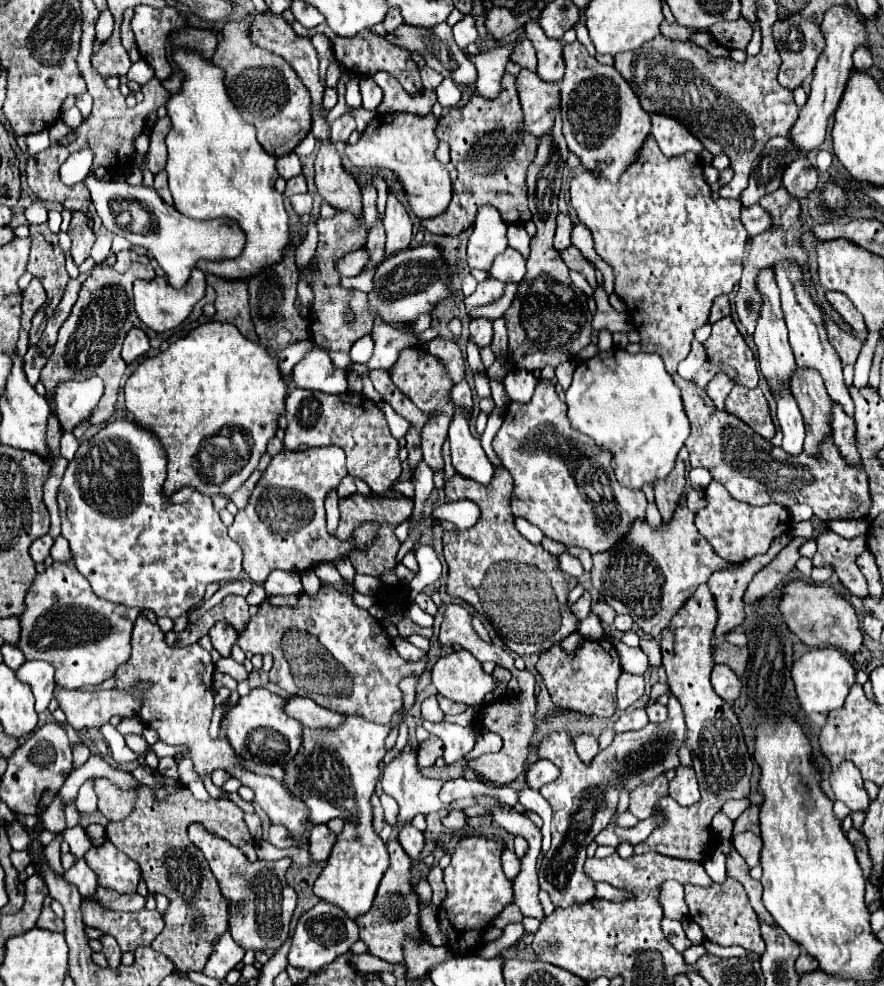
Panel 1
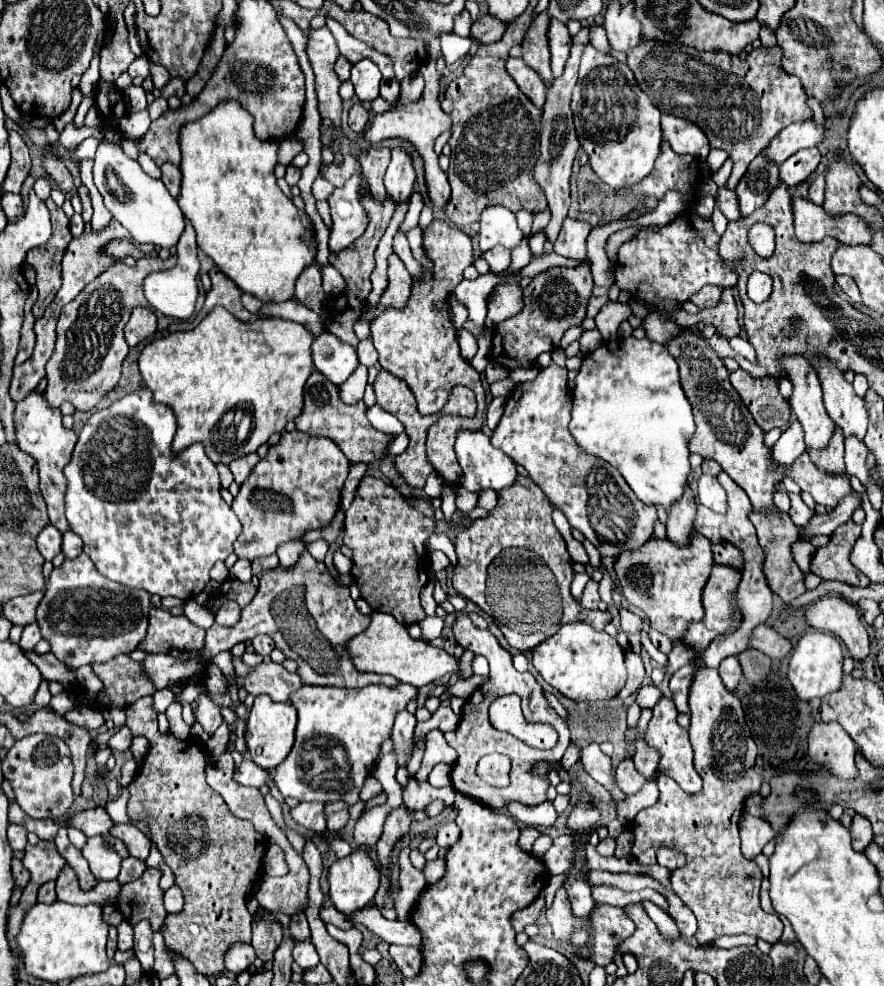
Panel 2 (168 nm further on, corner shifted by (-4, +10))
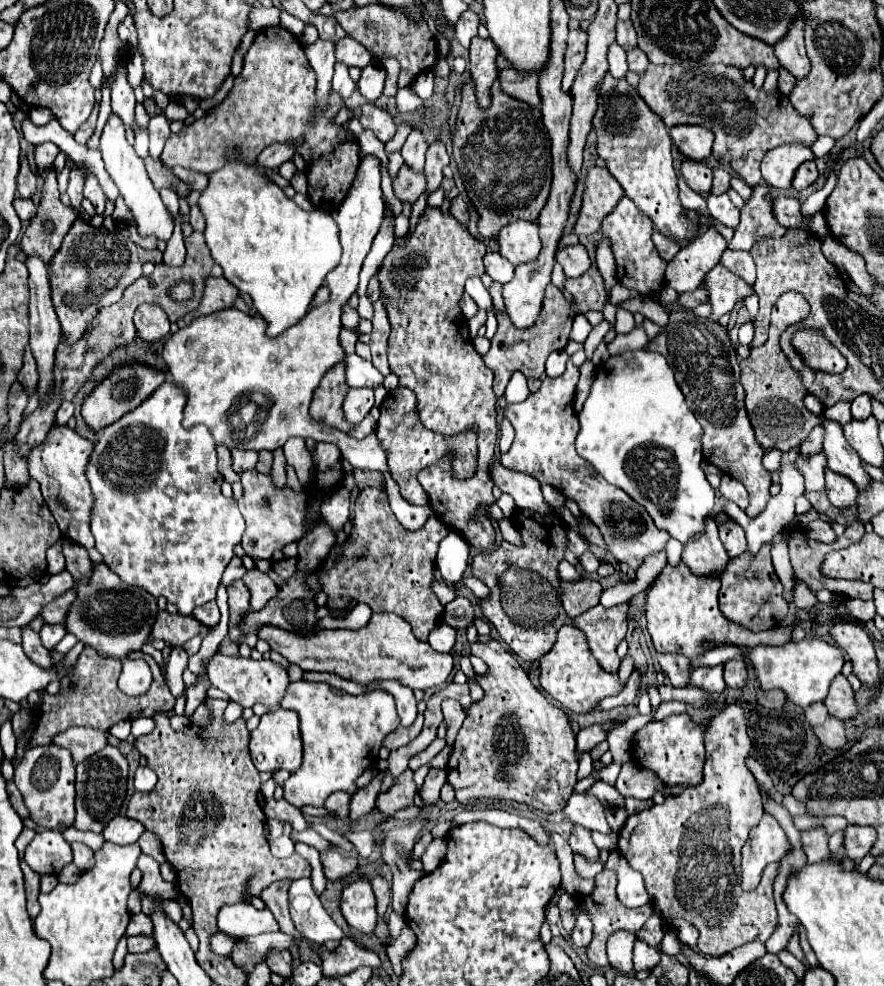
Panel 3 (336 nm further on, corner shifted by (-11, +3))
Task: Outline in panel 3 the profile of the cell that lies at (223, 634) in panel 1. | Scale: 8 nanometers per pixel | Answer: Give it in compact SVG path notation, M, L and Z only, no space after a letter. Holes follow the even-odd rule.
M243 579L233 581L231 585L227 585L227 593L229 593L229 611L231 611L231 625L237 623L237 619L241 617L241 613L249 611L249 591L247 585L243 583Z

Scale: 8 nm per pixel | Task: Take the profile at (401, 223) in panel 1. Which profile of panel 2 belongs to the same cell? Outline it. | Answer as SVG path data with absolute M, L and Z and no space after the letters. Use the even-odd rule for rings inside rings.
M402 148L392 150L392 160L388 164L386 176L384 176L384 186L388 192L388 198L400 206L408 202L414 194L414 168L410 156Z

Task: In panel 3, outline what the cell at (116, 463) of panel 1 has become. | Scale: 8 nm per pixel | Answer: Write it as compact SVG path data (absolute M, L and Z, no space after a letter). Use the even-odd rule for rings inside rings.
M167 379L147 401L143 401L143 405L139 405L139 409L133 409L131 413L127 413L127 417L121 417L121 421L115 421L107 429L103 429L103 433L99 435L99 439L95 443L95 451L91 455L91 461L87 465L87 479L89 479L91 489L95 493L91 531L95 535L95 549L103 555L105 565L111 571L115 571L125 583L143 587L145 591L149 591L155 597L163 595L169 603L177 605L177 611L181 615L191 615L195 607L215 599L215 591L219 587L221 573L227 567L227 563L231 561L231 557L235 555L233 547L237 543L241 543L241 535L245 531L245 525L243 525L243 515L239 513L235 499L225 499L221 493L223 477L217 471L217 451L215 451L215 441L213 441L209 429L205 425L193 425L191 429L185 429L181 425L185 403L187 403L187 393L183 393L183 389L173 379Z

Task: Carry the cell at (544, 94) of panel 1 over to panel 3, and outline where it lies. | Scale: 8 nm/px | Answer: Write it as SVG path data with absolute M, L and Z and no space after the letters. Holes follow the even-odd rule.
M505 67L505 69L499 69L497 79L501 83L501 89L507 95L511 95L511 97L515 97L519 101L525 101L527 105L533 105L533 107L537 107L541 103L539 89L537 89L539 77L519 77L515 73L515 69Z

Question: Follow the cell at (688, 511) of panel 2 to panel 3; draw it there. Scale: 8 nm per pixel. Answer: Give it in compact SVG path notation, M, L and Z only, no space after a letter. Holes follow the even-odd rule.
M713 519L707 521L707 531L703 537L685 545L683 563L699 577L719 577L725 571L729 557Z

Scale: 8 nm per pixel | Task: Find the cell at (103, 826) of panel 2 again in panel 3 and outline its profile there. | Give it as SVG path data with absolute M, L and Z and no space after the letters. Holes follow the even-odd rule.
M115 817L109 821L109 825L105 827L105 841L111 841L115 845L129 845L135 843L141 835L143 835L145 827L129 817Z

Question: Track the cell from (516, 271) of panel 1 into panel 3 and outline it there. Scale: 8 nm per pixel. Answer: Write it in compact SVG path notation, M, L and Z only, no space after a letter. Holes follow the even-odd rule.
M489 251L485 255L485 273L499 283L507 283L513 277L513 265L499 253L499 251Z

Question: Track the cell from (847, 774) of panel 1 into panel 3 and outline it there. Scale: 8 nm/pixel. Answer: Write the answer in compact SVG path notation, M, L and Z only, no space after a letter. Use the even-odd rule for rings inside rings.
M827 717L823 725L815 727L815 735L819 737L821 745L829 747L829 749L839 749L847 743L847 735L845 735L845 725L841 719L835 717Z

